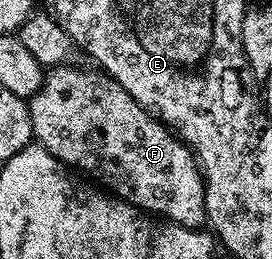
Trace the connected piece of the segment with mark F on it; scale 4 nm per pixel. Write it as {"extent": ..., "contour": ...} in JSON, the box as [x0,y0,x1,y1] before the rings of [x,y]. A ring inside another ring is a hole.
{"extent":[28,65,206,228],"contour":[[[78,65],[49,68],[40,89],[30,96],[28,102],[37,146],[48,149],[48,153],[52,153],[52,157],[59,159],[67,169],[83,171],[78,172],[83,176],[91,175],[86,177],[139,211],[176,223],[179,227],[201,228],[206,223],[206,185],[194,152],[165,123],[144,110],[119,83],[80,68]]]}

